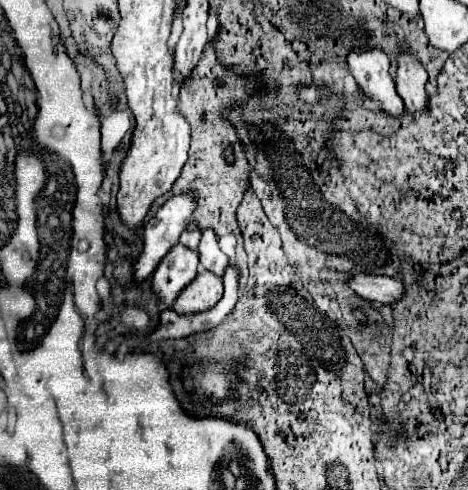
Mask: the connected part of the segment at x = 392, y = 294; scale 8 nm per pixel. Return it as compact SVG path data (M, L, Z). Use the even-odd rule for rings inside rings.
M369 273L349 275L347 285L355 295L367 301L393 303L395 299L399 299L399 295L403 295L401 281L385 275L369 275Z

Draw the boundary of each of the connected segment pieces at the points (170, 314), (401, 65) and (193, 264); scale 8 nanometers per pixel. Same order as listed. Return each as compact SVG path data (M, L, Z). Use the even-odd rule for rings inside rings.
M229 267L223 275L223 285L225 285L225 293L221 297L221 301L201 313L177 313L173 309L165 309L161 313L161 321L155 329L155 333L151 335L151 339L179 339L179 337L187 337L199 331L209 331L213 327L217 327L225 315L231 313L231 309L237 303L237 269Z
M401 49L397 55L395 85L407 111L415 113L427 105L425 83L427 83L427 71L421 65L421 61L407 49Z
M183 243L171 247L153 273L153 291L165 305L171 305L179 291L197 275L199 253Z

